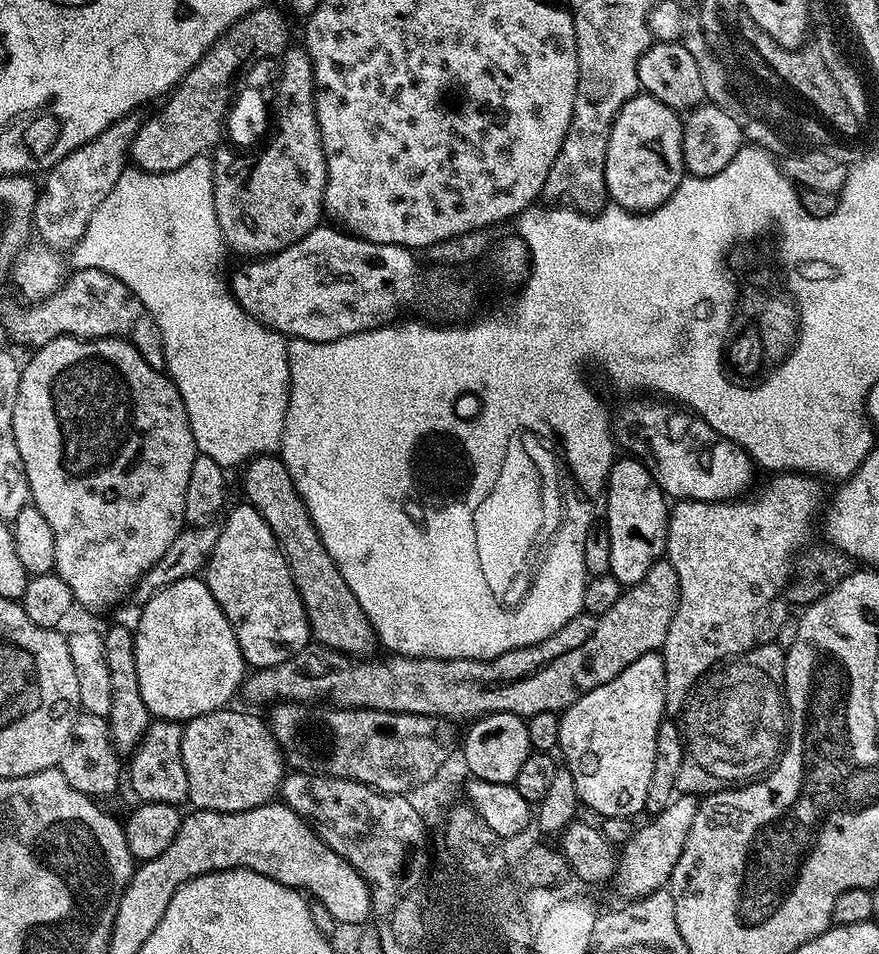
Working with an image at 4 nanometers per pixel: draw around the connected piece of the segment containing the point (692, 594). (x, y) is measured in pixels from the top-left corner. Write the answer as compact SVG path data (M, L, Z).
M781 472L769 476L772 477L760 489L755 489L756 496L734 500L676 500L671 505L666 559L678 574L680 601L662 649L666 674L664 710L669 717L676 718L683 713L690 693L705 673L731 657L741 656L757 643L756 621L765 606L789 587L794 553L807 545L804 543L812 532L812 523L815 520L817 523L821 515L826 492L824 496L821 481L815 475Z

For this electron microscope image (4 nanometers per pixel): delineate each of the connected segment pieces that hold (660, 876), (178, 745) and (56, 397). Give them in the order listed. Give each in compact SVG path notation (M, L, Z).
M677 795L672 803L668 805L666 810L655 813L651 817L652 824L648 824L645 828L637 827L635 831L627 837L624 852L619 853L618 863L616 866L616 874L614 877L614 885L622 895L628 896L629 901L639 900L642 896L649 896L652 892L661 891L671 881L672 871L678 862L678 854L682 854L682 846L686 846L686 836L690 834L690 825L694 823L694 814L698 800L695 795Z
M153 719L148 725L136 751L131 753L126 764L126 776L132 779L132 792L137 801L145 804L162 802L163 804L183 805L188 798L186 766L182 766L182 734L184 724L174 720Z
M63 336L31 353L32 361L23 365L18 386L18 402L14 402L14 438L22 453L26 466L26 478L30 478L31 503L42 510L50 530L54 530L55 575L66 582L72 591L72 599L84 608L108 608L116 604L143 576L166 550L170 542L178 538L185 527L184 507L186 506L186 486L190 482L190 466L197 458L196 443L190 430L188 415L184 409L184 399L178 394L175 384L161 369L150 366L142 354L126 340L114 336L104 336L100 340L86 340L78 336Z

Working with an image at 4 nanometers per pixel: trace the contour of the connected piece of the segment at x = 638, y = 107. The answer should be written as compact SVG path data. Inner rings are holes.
M637 94L618 110L606 146L608 200L628 212L653 212L674 194L686 173L682 158L682 130L678 112L654 96Z

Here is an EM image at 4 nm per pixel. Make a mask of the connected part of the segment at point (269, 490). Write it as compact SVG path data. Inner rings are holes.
M261 454L247 461L244 470L243 499L253 504L262 514L262 518L266 518L270 530L284 551L288 569L294 578L294 586L308 615L311 639L315 643L325 644L328 648L347 652L349 656L357 658L375 653L372 651L378 648L376 629L366 618L362 606L358 606L354 590L346 586L346 578L342 578L334 558L330 558L326 546L322 546L318 530L283 460L276 454Z

